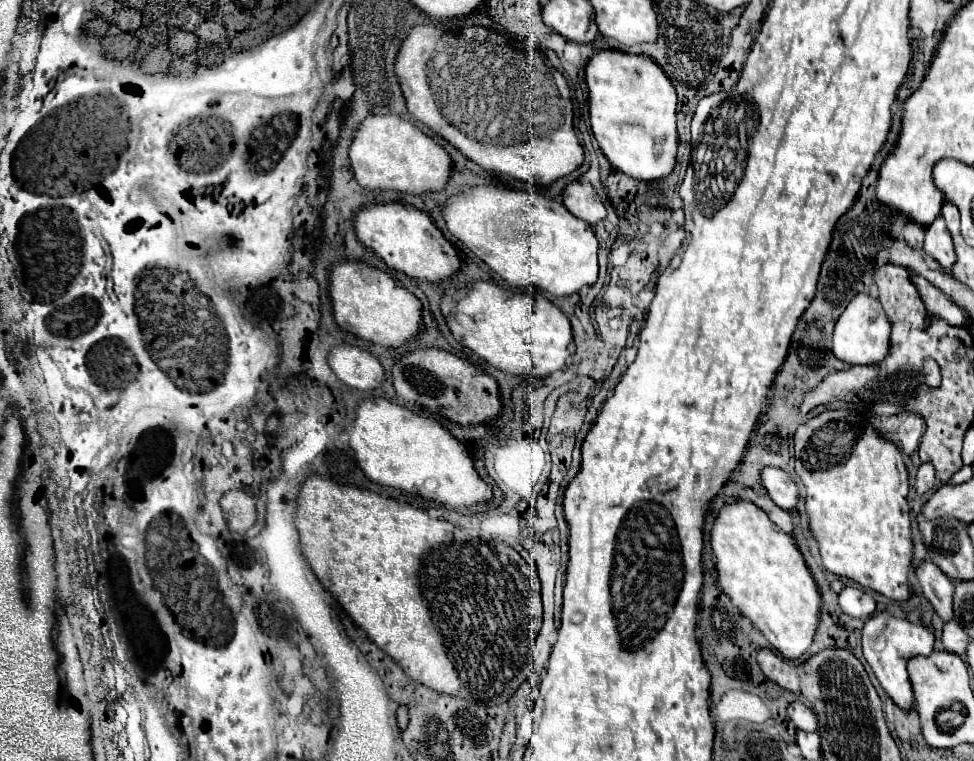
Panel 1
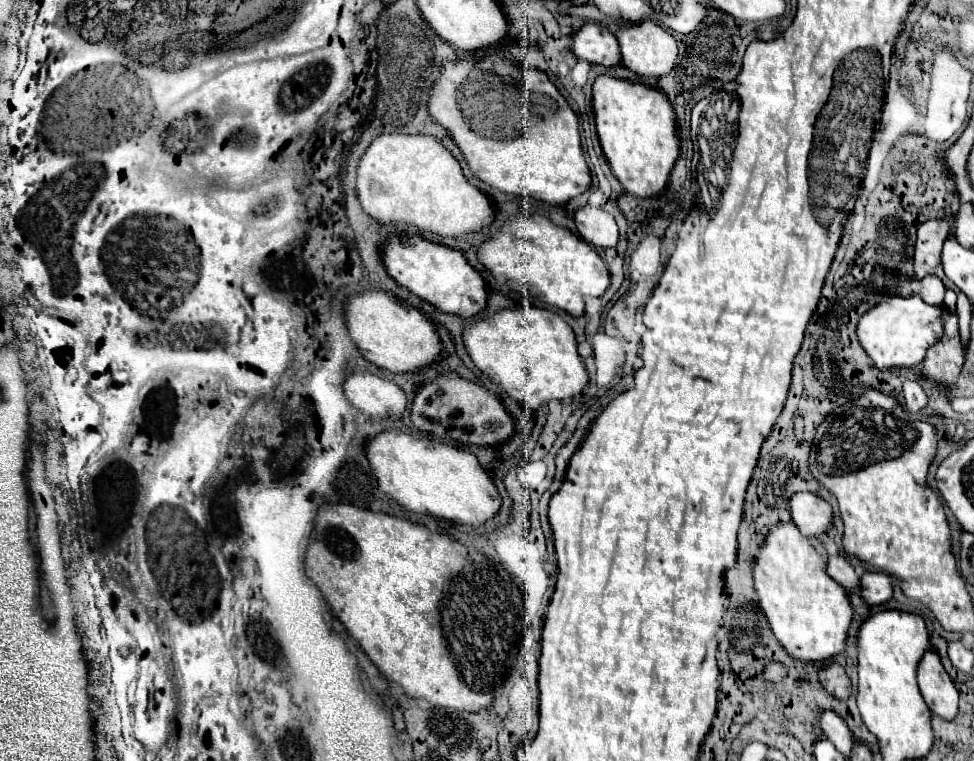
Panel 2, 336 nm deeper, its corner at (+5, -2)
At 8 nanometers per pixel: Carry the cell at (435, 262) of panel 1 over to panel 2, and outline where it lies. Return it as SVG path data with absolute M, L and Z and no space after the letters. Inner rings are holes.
M411 236L409 240L391 238L383 248L383 262L387 272L401 286L405 286L421 300L433 304L441 312L471 318L487 306L485 282L459 250L429 242L419 236Z

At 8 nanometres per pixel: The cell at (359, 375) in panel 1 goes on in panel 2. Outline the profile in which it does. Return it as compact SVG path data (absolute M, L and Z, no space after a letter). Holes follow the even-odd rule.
M367 372L349 374L343 384L343 394L359 412L379 420L401 416L407 406L407 396L395 382Z

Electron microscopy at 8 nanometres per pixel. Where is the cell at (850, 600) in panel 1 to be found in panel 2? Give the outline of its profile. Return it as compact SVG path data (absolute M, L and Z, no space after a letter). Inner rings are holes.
M865 572L861 578L861 598L867 604L881 604L893 596L891 578L883 572Z

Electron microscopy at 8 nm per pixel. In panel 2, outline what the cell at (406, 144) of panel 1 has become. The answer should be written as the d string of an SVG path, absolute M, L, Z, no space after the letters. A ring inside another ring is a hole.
M383 134L371 142L357 168L357 198L363 210L381 224L409 224L439 236L459 238L469 232L481 232L493 222L491 200L471 186L453 154L433 136L425 134Z

